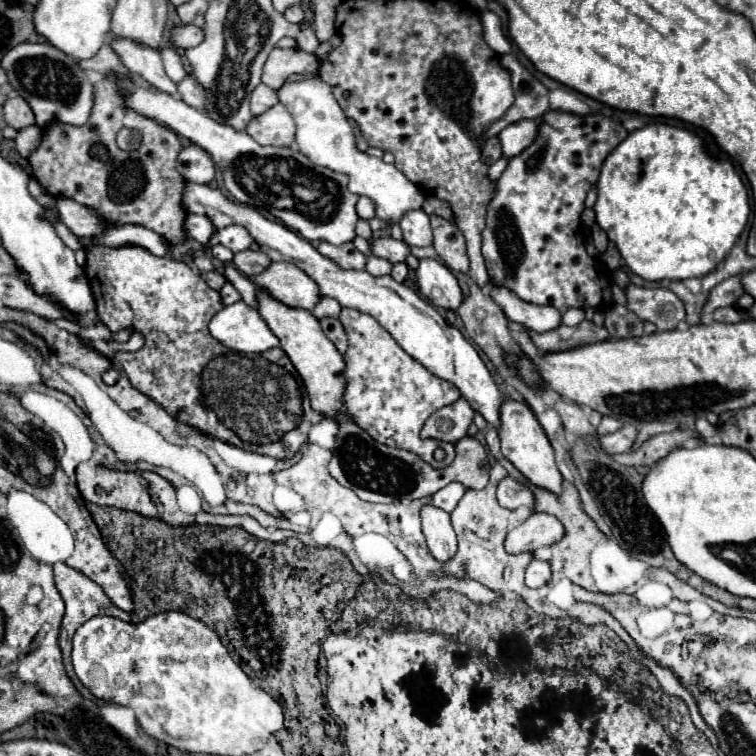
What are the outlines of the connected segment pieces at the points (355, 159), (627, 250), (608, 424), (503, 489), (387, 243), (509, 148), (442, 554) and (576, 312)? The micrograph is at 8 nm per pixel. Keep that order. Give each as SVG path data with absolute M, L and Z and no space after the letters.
M319 77L297 81L297 83L285 83L277 91L277 95L279 95L279 101L291 113L291 117L295 119L297 149L321 167L347 173L353 183L353 193L369 197L375 203L375 215L379 219L387 223L399 223L407 211L415 211L421 207L421 203L425 201L425 195L417 185L409 183L409 179L395 165L383 163L377 157L369 157L367 153L361 153L355 147L353 129L343 109L331 95L331 87L327 83L323 83Z
M651 123L629 133L605 159L593 209L599 227L617 245L627 267L647 281L683 281L711 273L727 257L751 213L747 189L733 165L713 159L695 133L663 123Z
M603 417L601 425L597 427L597 433L599 433L599 435L607 435L607 433L613 433L613 431L617 431L617 429L621 429L621 427L623 427L623 423L621 423L619 419Z
M505 477L497 485L497 501L505 509L517 509L521 505L533 507L533 495L525 485L519 485L511 477Z
M393 237L373 239L373 255L387 259L389 263L403 263L409 253L409 247L403 241L395 241Z
M525 119L525 121L507 125L499 133L503 155L511 159L511 157L517 157L519 153L523 153L537 139L537 131L539 131L539 121L535 121L535 119Z
M425 505L421 511L421 519L431 555L441 563L449 561L457 553L457 535L453 531L449 513L433 505Z
M569 309L569 311L563 315L563 323L569 325L569 327L579 325L583 319L585 319L585 311L583 311L583 309Z

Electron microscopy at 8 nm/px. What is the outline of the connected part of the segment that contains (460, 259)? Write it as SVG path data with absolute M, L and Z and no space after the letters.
M431 215L431 223L433 223L433 247L437 255L451 271L467 273L469 257L467 257L463 233L451 221L439 215Z

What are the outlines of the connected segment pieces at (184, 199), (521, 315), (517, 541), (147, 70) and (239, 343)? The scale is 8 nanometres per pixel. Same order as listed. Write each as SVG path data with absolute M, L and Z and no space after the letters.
M183 183L183 195L181 195L181 207L187 213L195 215L205 215L211 219L215 229L223 229L227 225L241 225L249 231L249 235L259 243L261 251L271 257L271 261L289 261L297 265L301 271L305 271L317 285L321 297L333 297L339 301L341 307L351 307L363 313L369 313L375 317L391 335L393 339L421 365L425 365L429 371L433 371L437 377L453 383L459 391L461 397L469 401L469 405L483 415L483 419L499 429L501 427L501 405L503 405L503 395L497 389L491 373L487 371L485 363L481 361L479 353L465 341L465 337L459 333L457 327L449 325L439 311L423 301L413 289L409 289L403 283L393 281L389 275L385 277L373 277L367 271L343 271L335 261L323 257L307 239L297 235L295 231L287 229L283 223L269 221L263 217L257 209L243 205L243 203L233 203L227 199L217 187L211 185L201 185L201 183Z
M491 287L491 295L511 321L521 323L535 333L545 333L561 325L561 313L555 307L525 303L505 287Z
M533 513L527 521L513 527L505 539L505 551L511 555L533 553L541 545L553 545L561 539L563 527L553 515Z
M109 37L109 43L133 75L143 77L147 83L151 83L159 91L165 91L169 95L177 93L177 85L167 77L167 73L163 69L163 61L161 61L159 51L153 51L149 47L141 47L139 43L133 43L129 39Z
M237 301L233 305L223 307L209 323L209 333L211 337L215 337L219 343L223 343L227 349L231 351L239 351L239 353L263 353L267 349L279 347L279 339L271 333L271 329L267 327L267 323L261 319L259 311L253 311L249 305L245 305L243 301Z

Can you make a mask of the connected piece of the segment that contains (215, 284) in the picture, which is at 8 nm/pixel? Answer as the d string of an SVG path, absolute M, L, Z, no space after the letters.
M209 271L209 273L205 273L205 283L207 283L211 289L215 289L215 291L219 291L225 281L227 281L225 275L219 273L219 271Z

